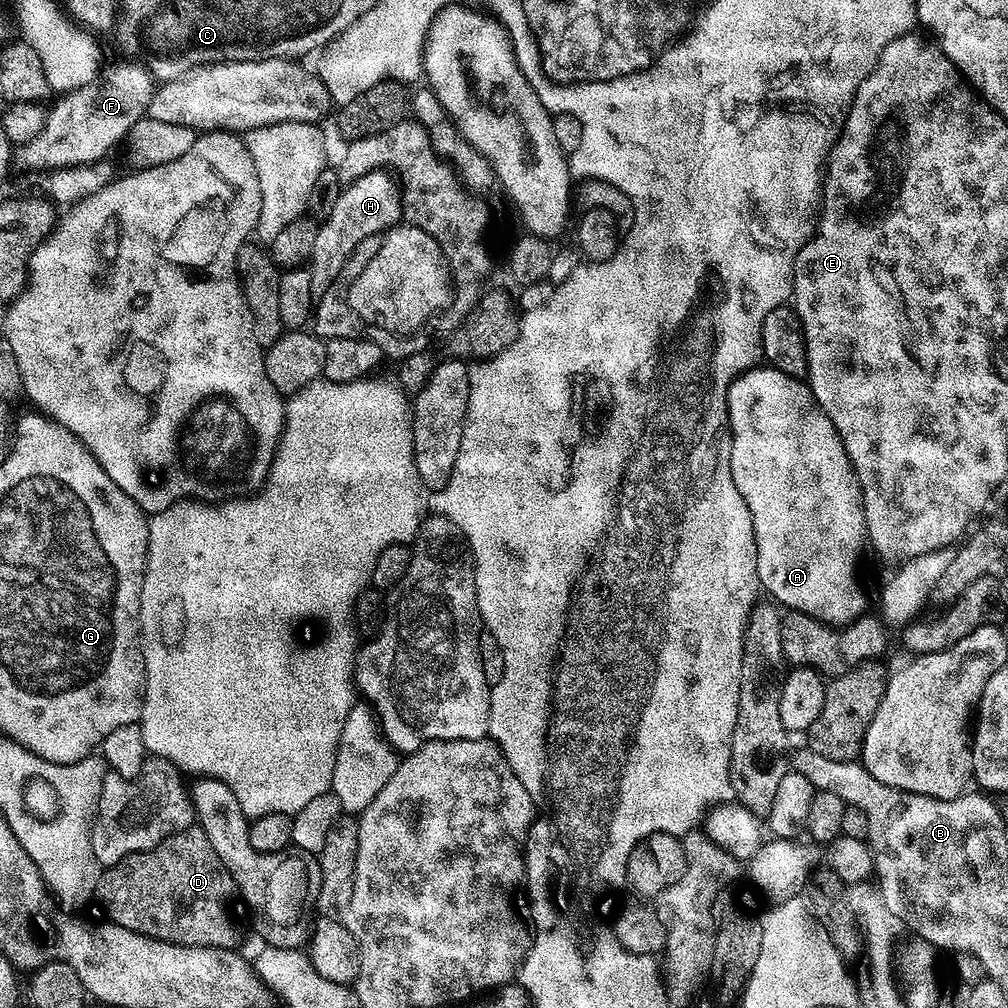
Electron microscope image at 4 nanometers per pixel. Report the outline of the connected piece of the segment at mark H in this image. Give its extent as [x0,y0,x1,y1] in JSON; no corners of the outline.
[308,171,402,300]

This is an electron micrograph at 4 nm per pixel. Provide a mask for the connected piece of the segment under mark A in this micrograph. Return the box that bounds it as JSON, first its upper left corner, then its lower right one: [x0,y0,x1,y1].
[728,366,868,626]

